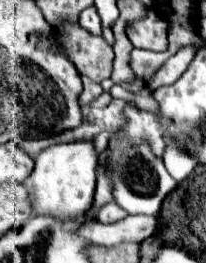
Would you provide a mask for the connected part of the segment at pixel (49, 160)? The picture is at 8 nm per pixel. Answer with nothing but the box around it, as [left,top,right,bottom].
[25,142,97,222]

